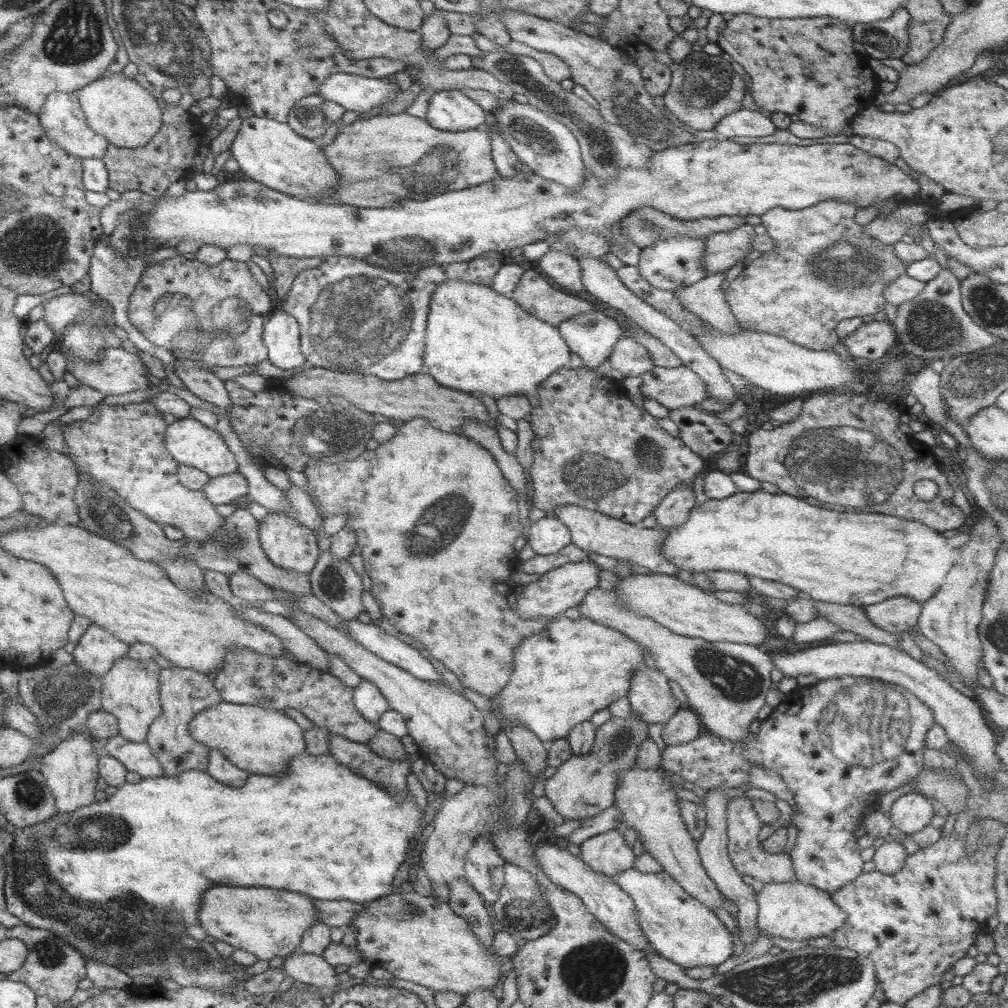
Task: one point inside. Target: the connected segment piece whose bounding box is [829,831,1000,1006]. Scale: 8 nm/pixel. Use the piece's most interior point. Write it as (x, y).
(914, 925)

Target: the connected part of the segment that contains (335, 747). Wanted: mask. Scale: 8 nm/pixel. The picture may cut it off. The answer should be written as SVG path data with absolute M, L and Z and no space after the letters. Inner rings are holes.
M333 732L329 736L329 752L340 764L368 777L368 780L388 791L398 804L410 795L406 787L406 776L411 772L413 757L393 761L374 754L367 744L353 742Z

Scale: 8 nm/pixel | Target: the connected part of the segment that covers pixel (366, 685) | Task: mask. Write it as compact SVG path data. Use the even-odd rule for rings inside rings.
M366 679L353 689L353 702L358 712L370 722L377 724L381 714L389 709L388 701L378 687Z

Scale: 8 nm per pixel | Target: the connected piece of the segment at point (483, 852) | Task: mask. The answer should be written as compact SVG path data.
M480 835L469 848L466 857L465 878L482 896L494 904L504 886L505 860L491 845L487 835Z

